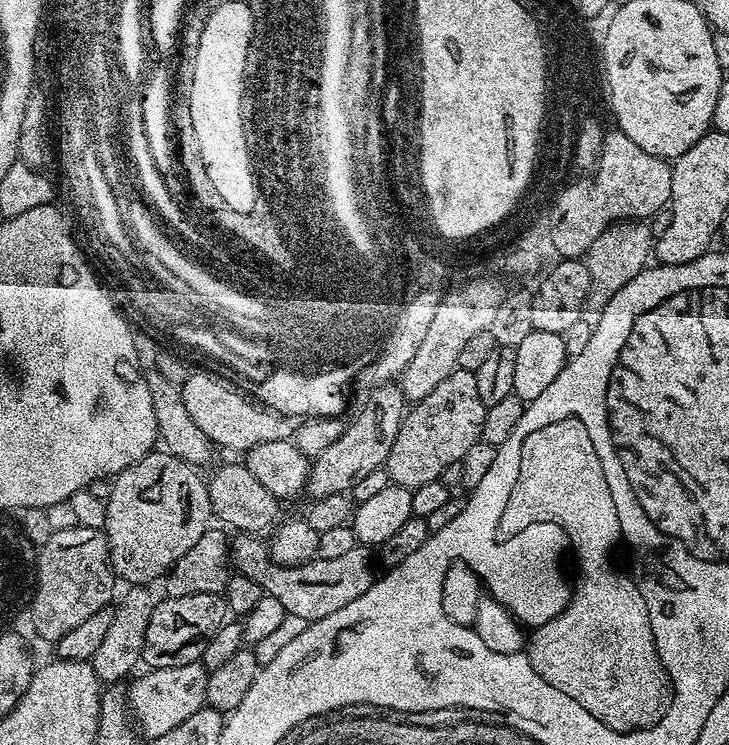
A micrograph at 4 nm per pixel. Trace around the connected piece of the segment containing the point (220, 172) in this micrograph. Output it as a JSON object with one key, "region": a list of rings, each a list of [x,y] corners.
{"region":[[[239,6],[221,9],[218,15],[212,16],[212,25],[204,35],[203,47],[196,64],[195,87],[190,89],[190,103],[193,107],[188,117],[195,119],[198,148],[204,152],[204,163],[200,168],[211,175],[219,203],[233,211],[248,213],[256,200],[256,188],[252,188],[252,168],[248,168],[248,152],[245,152],[240,133],[240,80],[244,72],[244,48],[248,48],[246,10]]]}

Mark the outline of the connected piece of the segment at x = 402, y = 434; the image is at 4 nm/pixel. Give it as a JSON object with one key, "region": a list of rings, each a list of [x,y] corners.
{"region":[[[456,367],[450,378],[442,378],[431,394],[415,401],[405,411],[388,455],[386,471],[389,481],[414,489],[439,480],[446,466],[460,462],[470,446],[481,443],[484,414],[485,406],[478,395],[475,372]]]}

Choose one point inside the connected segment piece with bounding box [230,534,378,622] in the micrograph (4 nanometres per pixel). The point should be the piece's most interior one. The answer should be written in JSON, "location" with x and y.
{"location":[312,591]}

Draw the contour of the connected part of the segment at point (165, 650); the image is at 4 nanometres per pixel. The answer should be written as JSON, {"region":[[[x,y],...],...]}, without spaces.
{"region":[[[219,592],[214,594],[186,594],[182,598],[173,596],[161,599],[150,614],[150,626],[146,626],[146,642],[142,646],[142,660],[149,669],[186,666],[201,659],[207,643],[218,633],[219,628],[229,619],[228,603]]]}

